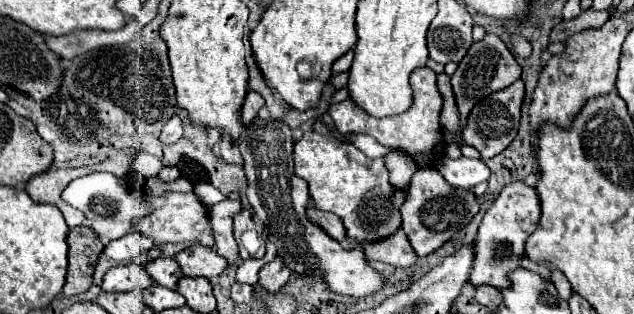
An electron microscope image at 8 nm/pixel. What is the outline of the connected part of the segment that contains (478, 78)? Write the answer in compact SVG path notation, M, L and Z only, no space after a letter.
M486 34L480 42L474 42L472 48L468 50L468 56L458 64L458 68L452 76L452 90L454 90L456 106L460 112L460 128L464 128L470 110L484 96L490 96L492 92L498 92L498 90L510 86L518 78L520 78L520 64L516 62L514 54L506 48L506 44L498 36Z

